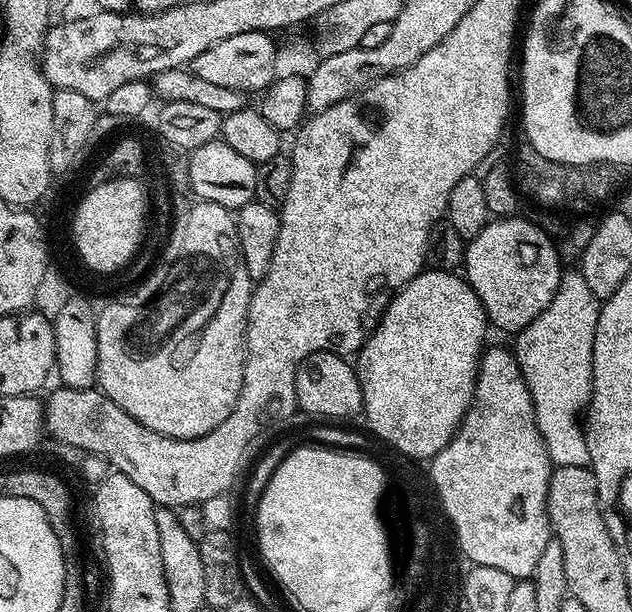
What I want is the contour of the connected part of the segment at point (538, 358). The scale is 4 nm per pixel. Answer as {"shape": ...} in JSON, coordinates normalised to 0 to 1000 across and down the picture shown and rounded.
{"shape":[[[915,440],[892,441],[881,466],[881,479],[875,479],[875,492],[869,492],[869,498],[862,498],[859,510],[813,549],[815,588],[831,616],[831,629],[847,663],[850,701],[859,716],[866,743],[878,763],[894,760],[926,763],[932,758],[932,727],[924,685],[929,662],[935,657],[938,557],[945,544],[949,500],[951,490],[941,484],[938,472],[932,472],[922,444]]]}

